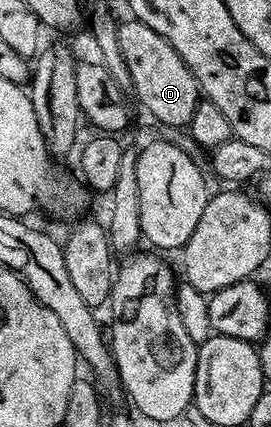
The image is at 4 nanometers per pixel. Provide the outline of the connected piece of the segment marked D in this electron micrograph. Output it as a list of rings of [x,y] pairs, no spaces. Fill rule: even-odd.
[[[137,19],[129,20],[123,20],[118,31],[120,51],[131,75],[133,95],[138,96],[139,103],[160,124],[189,126],[200,100],[198,80],[192,75],[192,71],[188,71],[184,59],[176,55],[172,46],[163,37],[156,35],[152,27]]]

